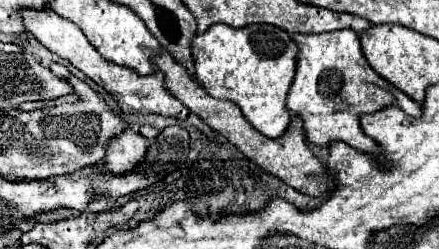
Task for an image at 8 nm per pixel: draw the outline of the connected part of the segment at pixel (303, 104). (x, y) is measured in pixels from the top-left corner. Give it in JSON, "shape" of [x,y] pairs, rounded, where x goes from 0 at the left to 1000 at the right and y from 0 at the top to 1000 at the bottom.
{"shape":[[[774,116],[729,141],[679,133],[665,141],[665,165],[679,181],[679,221],[674,221],[674,309],[656,365],[651,438],[692,486],[697,558],[706,574],[747,590],[756,566],[784,566],[806,598],[861,631],[866,622],[861,582],[829,542],[815,470],[825,454],[866,446],[884,422],[902,422],[938,470],[957,462],[957,422],[948,406],[938,406],[893,333],[870,317],[838,261],[811,124]]]}

